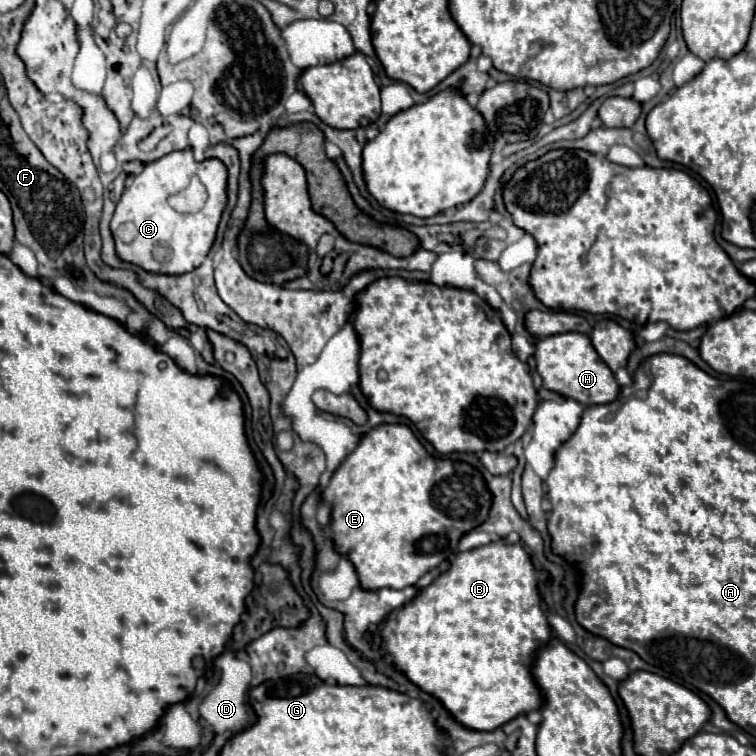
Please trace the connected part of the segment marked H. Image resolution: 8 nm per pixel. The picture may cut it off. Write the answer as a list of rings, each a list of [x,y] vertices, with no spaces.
[[[557,333],[543,337],[535,343],[535,369],[543,379],[543,387],[565,397],[571,397],[583,405],[611,403],[619,395],[619,385],[611,369],[595,353],[591,339],[581,333]]]

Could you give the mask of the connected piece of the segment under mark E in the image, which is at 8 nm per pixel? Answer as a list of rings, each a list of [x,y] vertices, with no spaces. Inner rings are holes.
[[[379,425],[365,433],[355,451],[337,467],[321,493],[321,501],[331,505],[335,551],[353,563],[361,589],[377,591],[383,587],[403,589],[415,585],[421,575],[435,569],[447,553],[455,549],[463,533],[487,519],[491,493],[477,469],[465,463],[431,457],[407,425]]]

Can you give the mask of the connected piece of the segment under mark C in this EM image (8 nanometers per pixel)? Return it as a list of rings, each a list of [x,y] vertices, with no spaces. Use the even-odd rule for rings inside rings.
[[[191,149],[173,151],[149,165],[133,177],[133,183],[123,191],[115,215],[111,219],[111,233],[115,239],[115,251],[119,259],[133,263],[149,273],[157,275],[183,275],[193,271],[207,257],[217,225],[221,221],[223,207],[227,203],[227,169],[217,159],[205,159],[197,163]],[[197,175],[205,183],[209,199],[199,213],[183,215],[169,207],[167,199],[185,189],[189,179]]]

